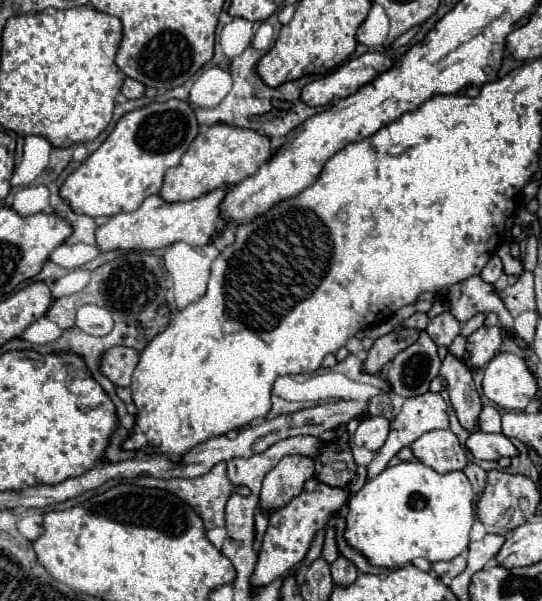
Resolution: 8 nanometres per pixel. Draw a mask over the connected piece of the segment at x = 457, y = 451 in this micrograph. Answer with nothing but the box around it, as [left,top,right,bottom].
[411,429,471,473]

